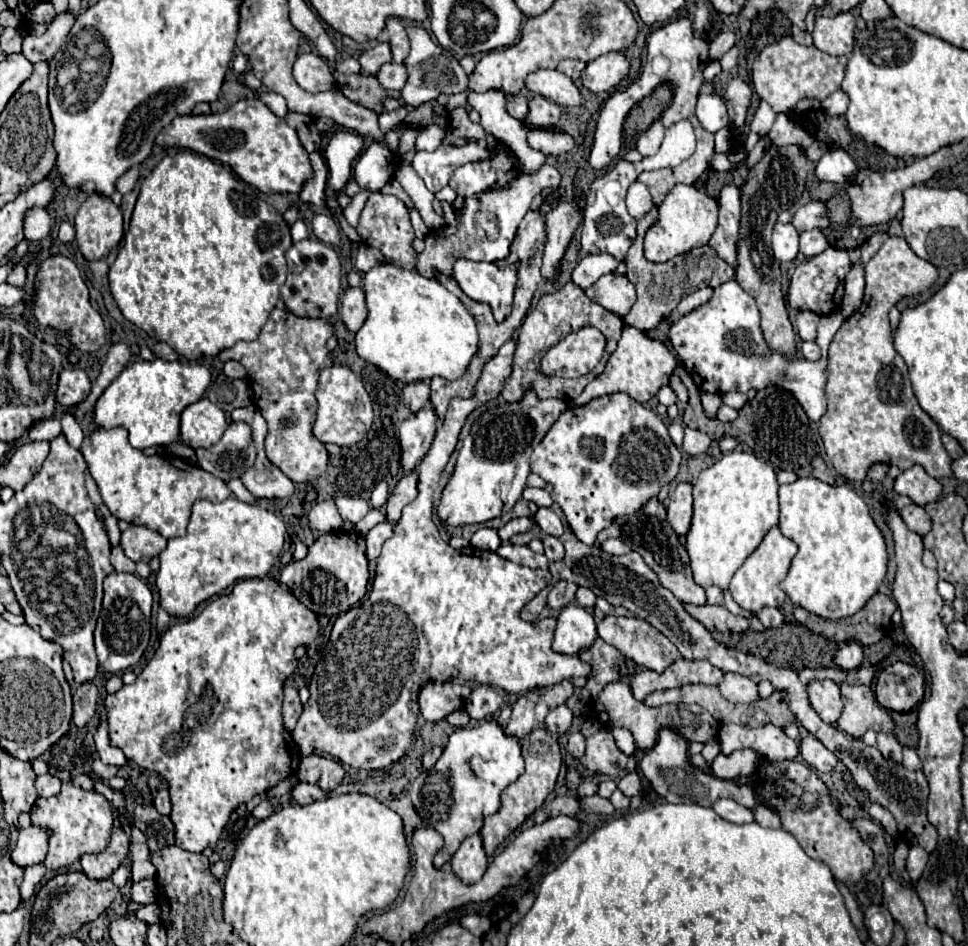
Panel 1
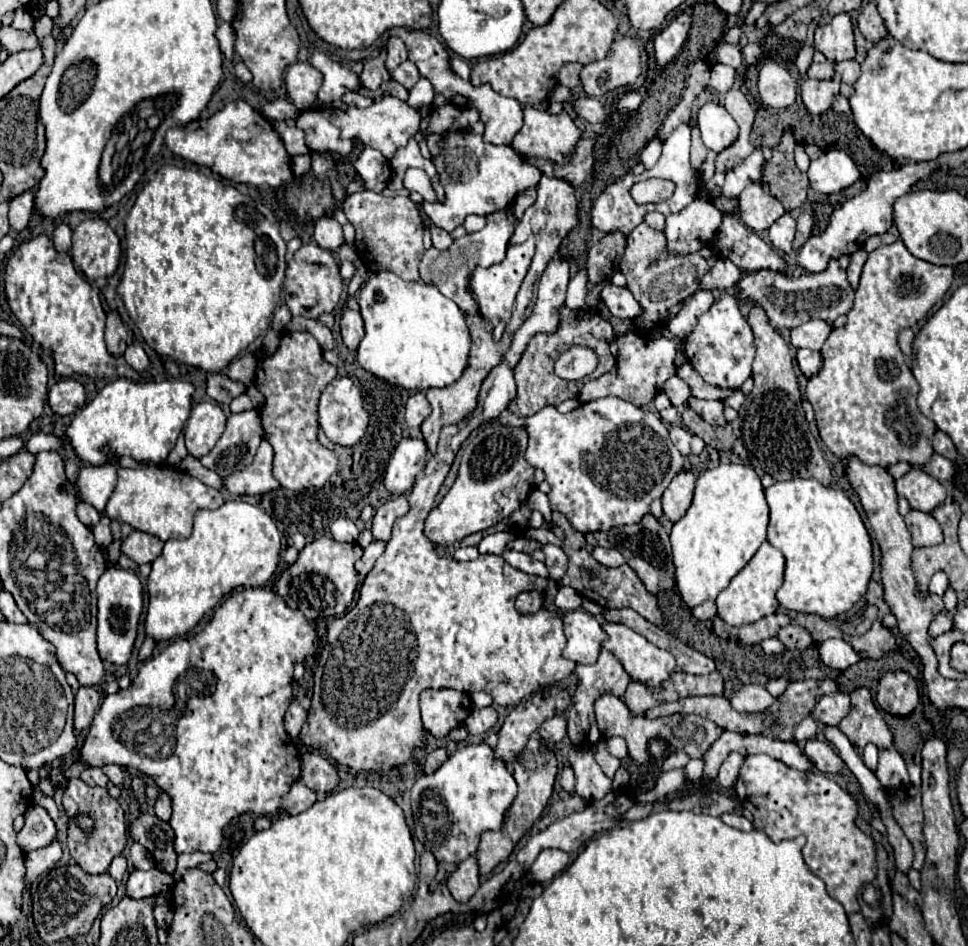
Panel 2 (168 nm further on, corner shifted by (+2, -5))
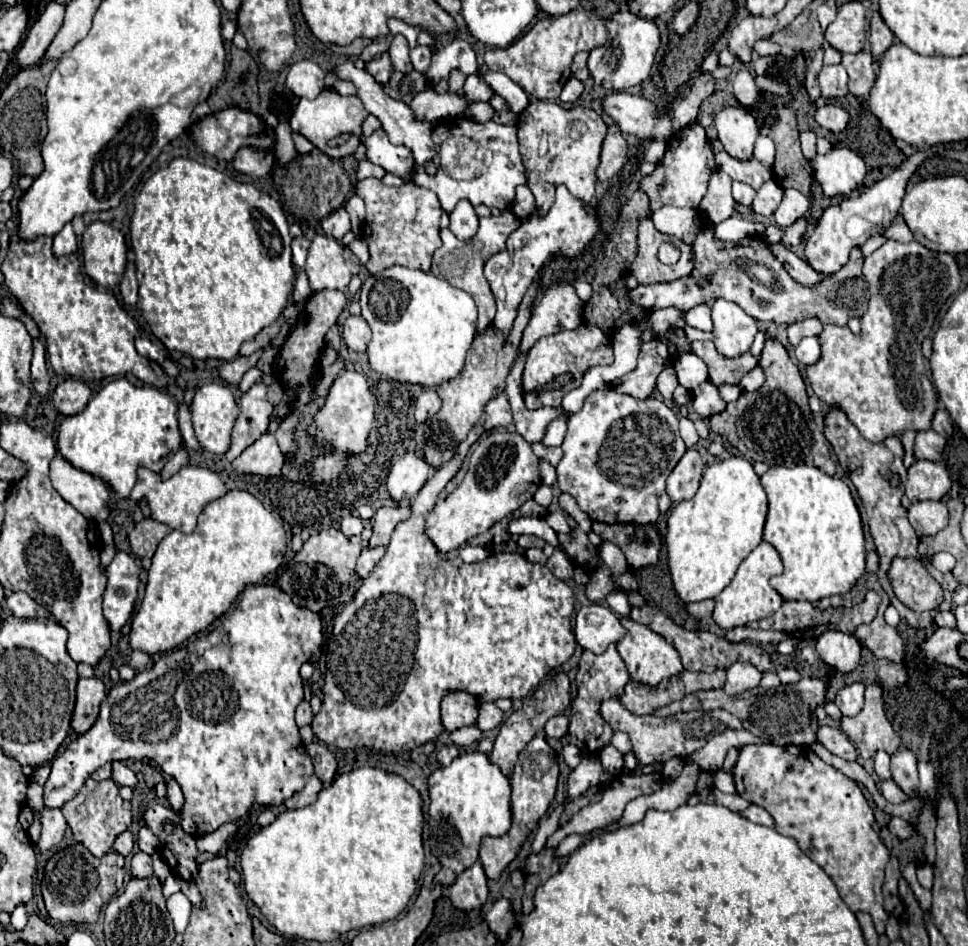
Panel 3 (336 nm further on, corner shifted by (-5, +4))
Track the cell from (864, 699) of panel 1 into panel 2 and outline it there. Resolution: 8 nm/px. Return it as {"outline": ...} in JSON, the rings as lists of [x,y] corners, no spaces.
{"outline":[[[860,687],[850,693],[852,709],[840,721],[838,729],[850,739],[850,743],[858,749],[864,749],[868,743],[874,743],[878,749],[892,747],[892,733],[874,705],[874,699],[866,687]]]}

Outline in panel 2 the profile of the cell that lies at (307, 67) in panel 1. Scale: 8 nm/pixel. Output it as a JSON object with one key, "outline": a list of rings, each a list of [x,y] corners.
{"outline":[[[294,63],[288,67],[284,87],[290,101],[298,109],[308,109],[316,103],[316,93],[322,85],[322,73],[316,71],[310,63]]]}

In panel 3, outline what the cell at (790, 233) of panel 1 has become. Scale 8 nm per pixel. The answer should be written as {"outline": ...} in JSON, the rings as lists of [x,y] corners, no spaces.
{"outline":[[[789,188],[783,194],[783,200],[779,208],[775,210],[775,222],[781,230],[789,228],[793,222],[797,222],[801,216],[805,216],[809,210],[809,198],[805,198],[801,192]]]}

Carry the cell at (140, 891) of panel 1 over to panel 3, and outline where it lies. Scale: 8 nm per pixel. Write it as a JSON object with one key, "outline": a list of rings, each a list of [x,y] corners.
{"outline":[[[137,852],[131,860],[131,874],[135,878],[153,878],[153,862],[145,852]]]}

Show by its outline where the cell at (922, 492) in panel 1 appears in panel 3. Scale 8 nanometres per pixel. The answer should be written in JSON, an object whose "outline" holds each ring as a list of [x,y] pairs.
{"outline":[[[917,460],[909,468],[909,480],[905,494],[911,502],[941,500],[951,490],[951,476],[941,462]]]}

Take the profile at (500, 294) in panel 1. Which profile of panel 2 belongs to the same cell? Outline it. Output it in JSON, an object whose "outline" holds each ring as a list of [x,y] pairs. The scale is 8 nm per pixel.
{"outline":[[[530,237],[528,241],[520,243],[520,245],[512,245],[508,249],[508,255],[502,263],[498,265],[492,265],[488,269],[482,269],[482,267],[476,267],[476,271],[472,273],[472,279],[470,279],[470,287],[476,295],[476,301],[480,303],[480,313],[482,317],[486,317],[492,325],[494,325],[494,341],[498,341],[510,321],[510,315],[512,315],[512,305],[514,305],[514,297],[522,285],[522,279],[530,267],[530,261],[532,261],[532,255],[534,255],[534,237]]]}

